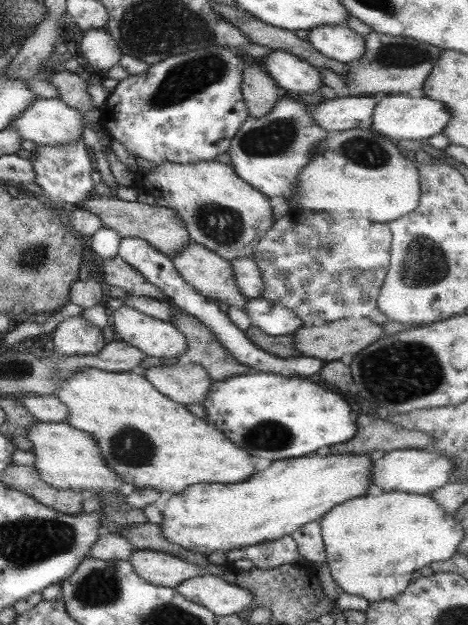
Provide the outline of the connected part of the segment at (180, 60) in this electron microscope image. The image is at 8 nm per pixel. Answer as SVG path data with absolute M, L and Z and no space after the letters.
M207 46L164 58L148 65L145 71L119 81L103 104L103 128L121 142L134 159L141 158L155 165L165 162L191 165L214 160L217 155L228 152L237 129L248 117L247 103L240 88L245 68L241 56L223 46Z

